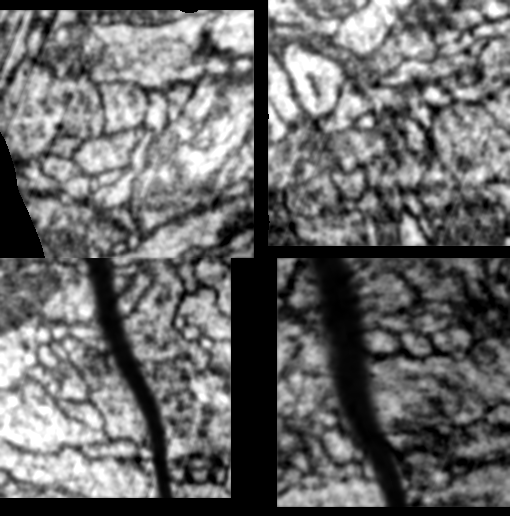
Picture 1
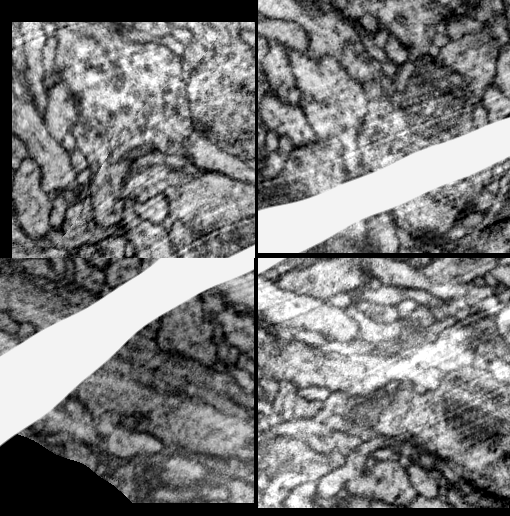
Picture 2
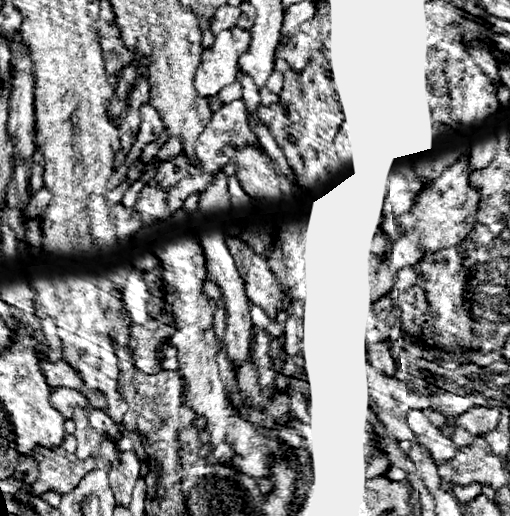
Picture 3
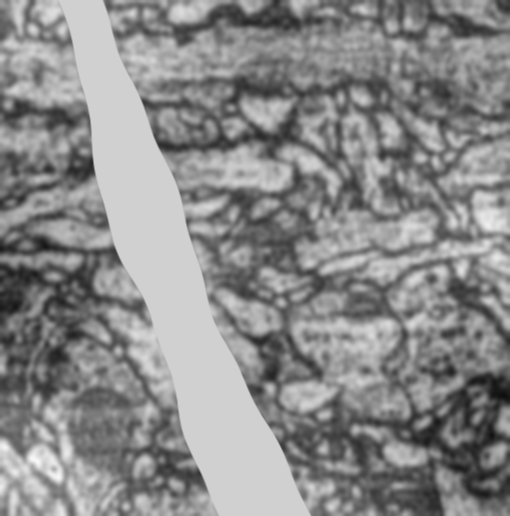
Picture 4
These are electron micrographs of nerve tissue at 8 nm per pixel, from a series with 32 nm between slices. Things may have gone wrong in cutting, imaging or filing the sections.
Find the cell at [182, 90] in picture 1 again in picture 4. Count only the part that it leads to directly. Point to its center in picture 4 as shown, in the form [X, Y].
[62, 30]

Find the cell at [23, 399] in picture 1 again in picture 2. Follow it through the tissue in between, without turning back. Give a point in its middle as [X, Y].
[335, 103]

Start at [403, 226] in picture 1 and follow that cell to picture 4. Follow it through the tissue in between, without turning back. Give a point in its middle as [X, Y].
[48, 466]

